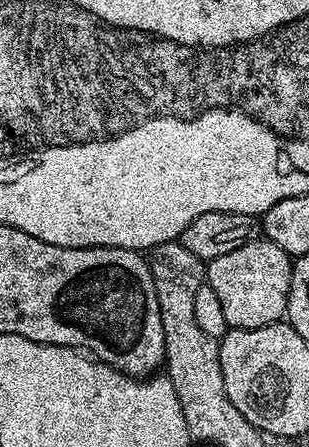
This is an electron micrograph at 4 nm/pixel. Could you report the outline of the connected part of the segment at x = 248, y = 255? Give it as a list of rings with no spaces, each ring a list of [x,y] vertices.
[[[250,239],[243,247],[235,247],[235,251],[219,255],[207,265],[207,283],[219,295],[219,303],[223,303],[223,315],[230,329],[267,327],[282,320],[289,312],[292,274],[289,254],[264,239]]]

